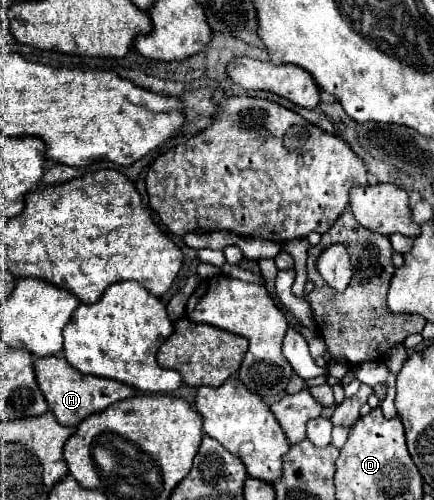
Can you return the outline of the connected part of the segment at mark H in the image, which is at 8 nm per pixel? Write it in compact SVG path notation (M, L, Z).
M49 356L49 358L37 358L33 362L35 368L35 378L37 384L47 400L49 410L55 414L55 418L59 420L59 424L63 426L77 426L79 422L83 422L89 414L101 412L103 408L107 408L113 402L131 398L135 394L135 390L127 384L121 384L117 380L109 380L109 378L99 378L99 376L89 376L89 374L81 374L75 368L71 368L67 364L65 358L59 356Z

